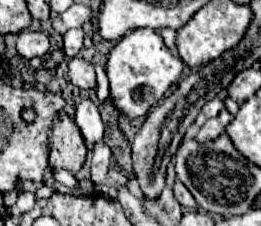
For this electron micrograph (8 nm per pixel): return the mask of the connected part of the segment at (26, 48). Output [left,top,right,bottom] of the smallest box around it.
[17,29,49,59]

